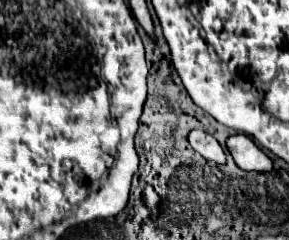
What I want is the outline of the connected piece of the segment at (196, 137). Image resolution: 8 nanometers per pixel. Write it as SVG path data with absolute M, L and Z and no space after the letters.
M192 130L188 134L188 142L190 146L202 154L208 162L216 162L216 164L224 164L226 162L226 156L224 156L224 150L222 146L216 142L214 136L210 136L208 132L204 130Z

